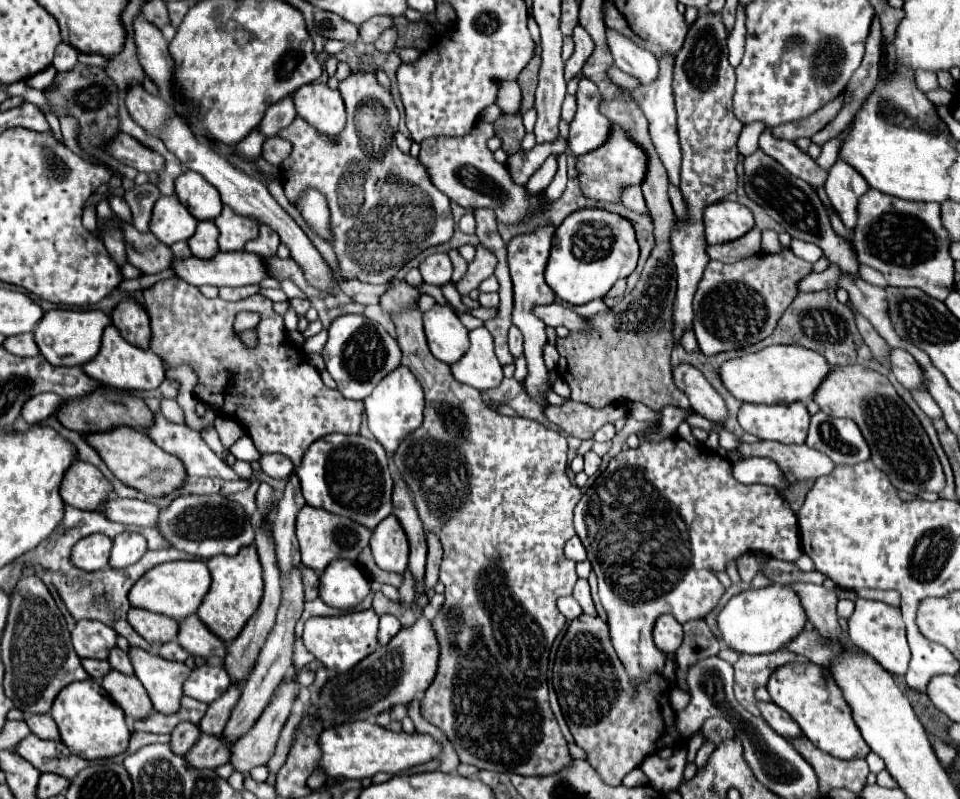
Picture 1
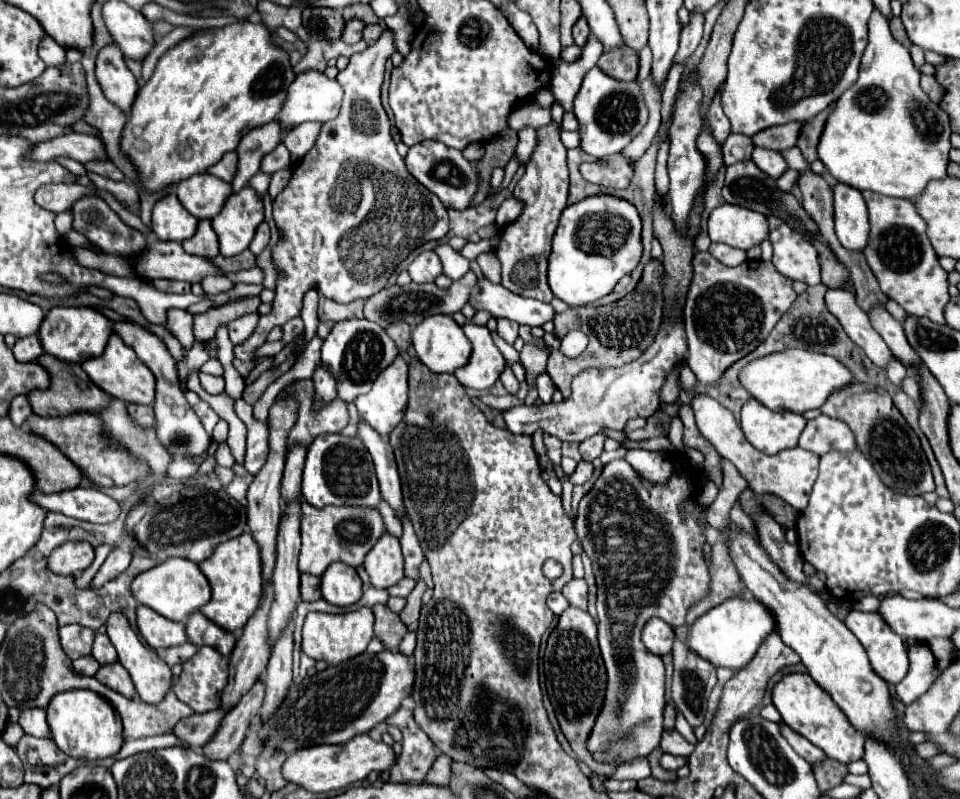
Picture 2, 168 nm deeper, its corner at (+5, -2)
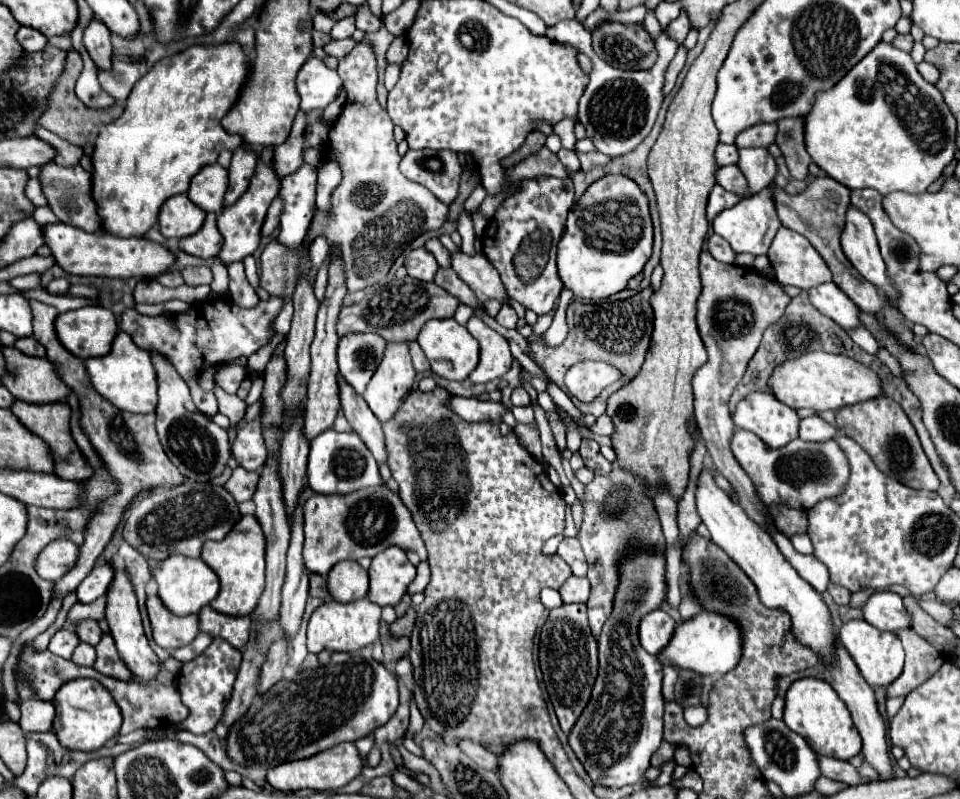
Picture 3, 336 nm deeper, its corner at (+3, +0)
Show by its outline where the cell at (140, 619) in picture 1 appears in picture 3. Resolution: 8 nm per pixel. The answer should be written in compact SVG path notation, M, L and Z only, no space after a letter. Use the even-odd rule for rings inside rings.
M158 595L146 599L154 641L164 649L178 649L188 645L198 635L198 615L178 617L170 613Z

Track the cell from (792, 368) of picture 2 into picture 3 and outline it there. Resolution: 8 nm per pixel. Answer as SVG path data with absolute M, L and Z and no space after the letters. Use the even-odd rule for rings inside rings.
M814 351L802 355L800 359L792 359L792 363L776 367L774 375L770 377L770 387L774 395L788 407L810 407L816 413L838 411L846 405L856 405L882 395L882 381L870 367L846 355L834 355L824 351Z

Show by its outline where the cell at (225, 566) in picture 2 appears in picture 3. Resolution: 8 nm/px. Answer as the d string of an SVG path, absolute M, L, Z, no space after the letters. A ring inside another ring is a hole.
M254 515L240 517L240 521L222 541L204 543L202 559L220 577L220 593L210 603L216 611L242 617L242 615L250 615L256 609L258 599L264 591L264 549L266 549L264 533L260 523L254 519Z

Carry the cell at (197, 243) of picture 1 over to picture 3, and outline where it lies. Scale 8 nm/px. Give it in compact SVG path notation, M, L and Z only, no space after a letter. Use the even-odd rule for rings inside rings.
M208 213L204 225L200 227L200 231L196 231L190 237L180 239L178 247L184 253L200 257L200 259L216 257L220 247L222 247L222 235L220 235L220 231L216 227L216 213Z

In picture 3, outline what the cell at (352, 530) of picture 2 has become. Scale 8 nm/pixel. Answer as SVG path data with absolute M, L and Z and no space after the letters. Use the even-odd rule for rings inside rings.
M386 485L364 487L348 495L312 493L304 499L304 533L304 565L318 575L328 575L342 559L358 561L362 557L374 557L388 547L416 551L422 561L428 559L410 509L402 503L398 493L390 491Z

